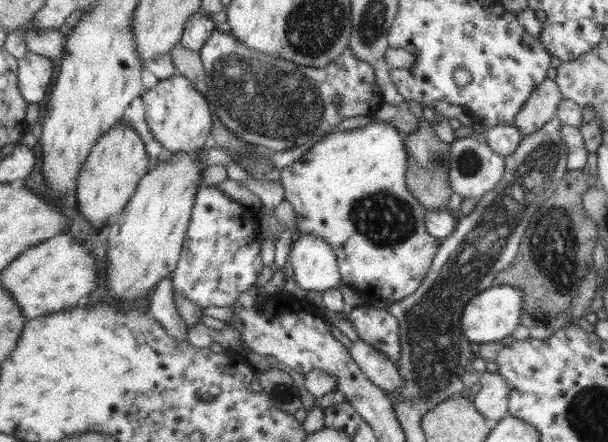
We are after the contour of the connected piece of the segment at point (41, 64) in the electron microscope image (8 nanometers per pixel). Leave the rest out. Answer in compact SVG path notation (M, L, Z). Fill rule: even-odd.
M29 50L18 59L18 85L25 101L39 104L45 99L53 79L53 68L51 59Z

